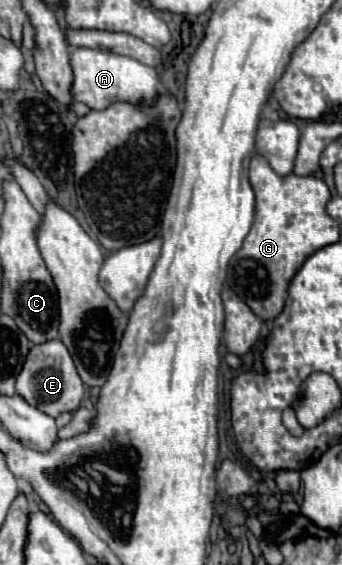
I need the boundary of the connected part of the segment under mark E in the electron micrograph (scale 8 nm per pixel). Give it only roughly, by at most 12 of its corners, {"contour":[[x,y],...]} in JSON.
{"contour":[[62,340],[30,350],[16,394],[52,418],[84,384]]}

